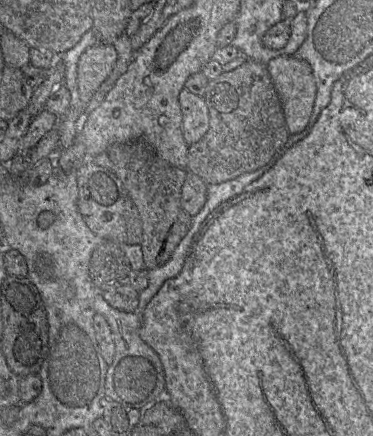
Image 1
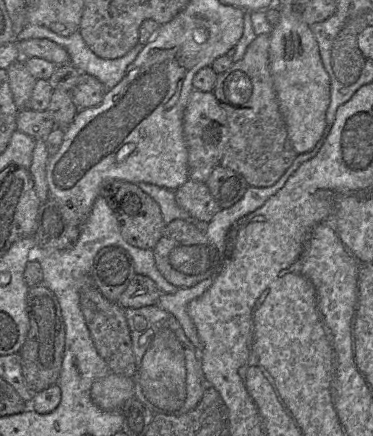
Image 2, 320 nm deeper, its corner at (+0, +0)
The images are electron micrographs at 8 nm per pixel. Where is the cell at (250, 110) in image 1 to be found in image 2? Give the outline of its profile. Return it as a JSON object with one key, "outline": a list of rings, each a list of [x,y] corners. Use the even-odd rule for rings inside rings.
{"outline":[[[258,35],[247,47],[243,58],[218,74],[213,93],[223,109],[228,128],[229,139],[219,165],[240,174],[254,187],[269,187],[275,184],[293,163],[298,155],[291,145],[287,129],[280,113],[272,75],[269,68],[270,35]]]}

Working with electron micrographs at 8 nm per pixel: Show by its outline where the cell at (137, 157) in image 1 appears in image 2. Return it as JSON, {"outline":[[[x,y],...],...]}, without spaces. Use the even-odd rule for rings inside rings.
{"outline":[[[188,179],[174,194],[178,206],[199,221],[208,223],[221,210],[203,182]]]}

